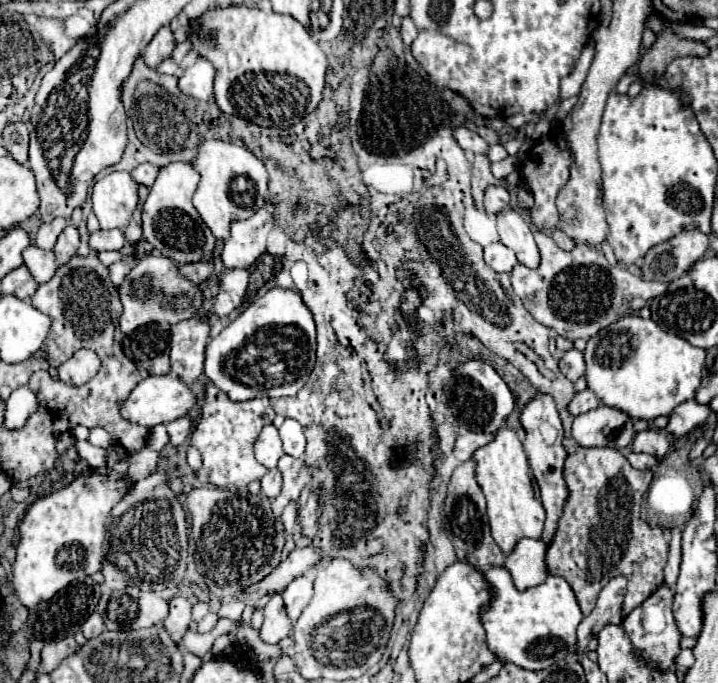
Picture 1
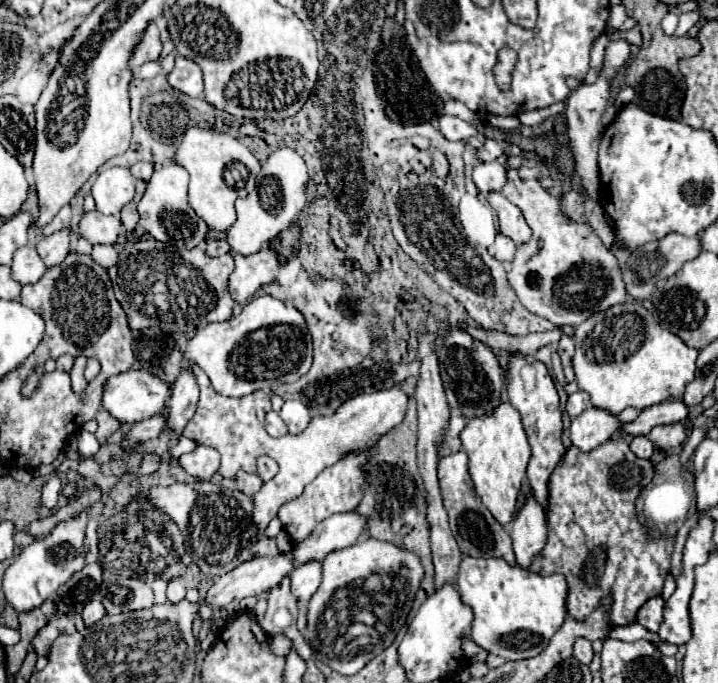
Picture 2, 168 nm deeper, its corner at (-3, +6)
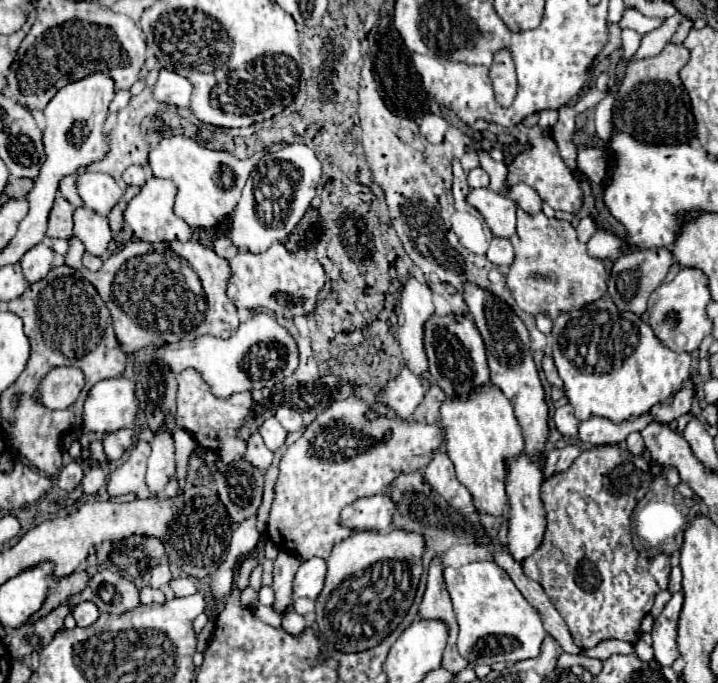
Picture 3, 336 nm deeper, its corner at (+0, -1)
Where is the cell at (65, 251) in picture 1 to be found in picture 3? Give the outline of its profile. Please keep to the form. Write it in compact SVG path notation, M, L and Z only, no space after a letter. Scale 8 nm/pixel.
M40 242L32 246L20 260L26 280L30 284L42 280L52 270L52 260L54 260L54 250L50 248L48 242Z

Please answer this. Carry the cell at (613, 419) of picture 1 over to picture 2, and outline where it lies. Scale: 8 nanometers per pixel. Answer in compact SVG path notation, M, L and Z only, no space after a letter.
M591 407L571 423L571 443L581 451L591 451L619 431L619 419L603 409Z

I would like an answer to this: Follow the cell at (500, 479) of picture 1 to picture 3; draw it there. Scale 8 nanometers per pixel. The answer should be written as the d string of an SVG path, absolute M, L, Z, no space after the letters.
M492 384L468 394L466 398L446 400L440 408L440 426L446 432L446 454L454 462L456 478L468 488L480 512L494 518L508 506L506 464L524 452L524 438L510 400Z

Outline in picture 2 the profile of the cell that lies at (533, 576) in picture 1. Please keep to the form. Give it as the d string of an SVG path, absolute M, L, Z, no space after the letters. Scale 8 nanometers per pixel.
M527 495L523 507L517 511L511 529L511 539L517 565L527 569L547 543L545 509L535 501L533 495Z

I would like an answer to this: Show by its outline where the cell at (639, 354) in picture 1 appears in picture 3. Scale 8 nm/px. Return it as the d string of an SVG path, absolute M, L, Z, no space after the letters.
M602 298L576 312L560 314L554 320L552 336L556 338L556 346L552 352L554 364L558 368L560 378L564 380L564 392L574 406L574 416L578 420L602 416L612 422L622 422L630 416L646 414L652 406L670 400L680 388L680 384L690 376L690 354L674 352L668 346L662 346L662 342L658 342L658 338L654 336L650 324L646 324L630 310L618 310L610 298Z

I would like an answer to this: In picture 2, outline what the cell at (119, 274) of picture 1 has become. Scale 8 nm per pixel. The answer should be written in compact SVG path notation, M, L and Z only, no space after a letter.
M93 245L91 259L101 267L113 267L113 263L117 263L117 251L111 245Z

